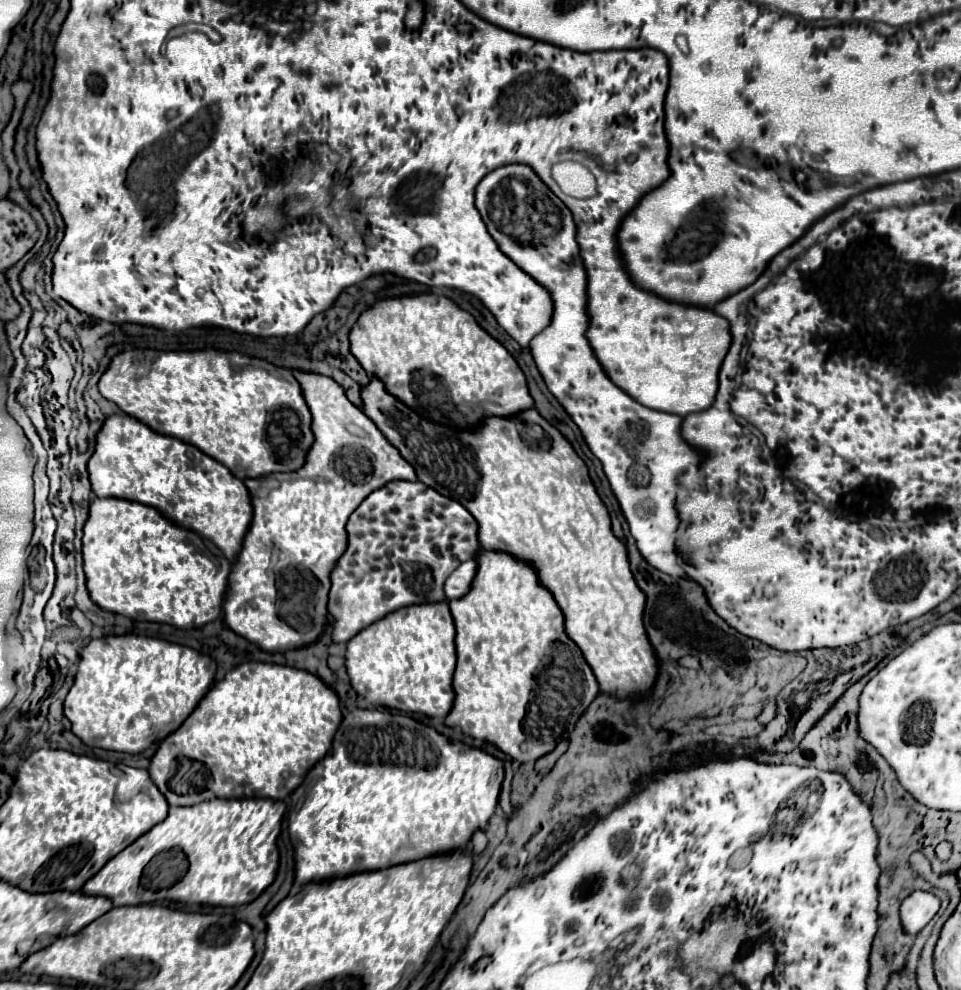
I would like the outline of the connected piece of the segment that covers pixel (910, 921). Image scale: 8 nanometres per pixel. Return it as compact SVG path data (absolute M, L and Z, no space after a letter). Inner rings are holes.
M914 891L908 899L904 899L900 907L900 917L904 923L904 931L910 935L920 933L928 921L938 913L940 897L926 891Z

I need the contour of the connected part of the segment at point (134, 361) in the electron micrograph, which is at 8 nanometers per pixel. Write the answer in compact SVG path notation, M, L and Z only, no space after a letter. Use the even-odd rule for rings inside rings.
M128 349L112 357L106 373L98 381L98 391L124 413L140 419L156 433L172 435L224 463L224 467L228 467L238 479L260 477L276 471L296 471L304 465L304 457L312 445L310 415L300 385L286 367L276 367L264 359L256 359L256 369L248 369L252 363L254 357L216 349L152 351L146 355Z

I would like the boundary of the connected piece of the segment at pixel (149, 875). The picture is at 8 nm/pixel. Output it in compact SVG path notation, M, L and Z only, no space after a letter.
M210 799L192 807L170 807L168 817L152 827L146 835L142 835L140 839L136 839L130 847L126 847L122 853L118 853L112 861L108 861L104 865L104 869L100 869L84 887L82 891L86 895L100 895L106 897L114 903L114 907L124 907L124 905L140 905L140 903L154 903L160 899L172 899L172 901L186 901L186 903L200 903L200 905L244 905L244 903L252 903L254 899L260 897L260 893L272 885L274 877L276 877L276 869L278 869L278 861L280 861L280 853L276 847L276 839L280 835L280 827L282 827L282 817L286 811L286 803L278 801L278 799Z

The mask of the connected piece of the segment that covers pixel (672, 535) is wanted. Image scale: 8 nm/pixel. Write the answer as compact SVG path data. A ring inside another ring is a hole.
M502 165L496 171L490 171L476 187L476 209L482 215L482 221L488 227L488 233L498 243L500 251L506 253L522 271L532 275L538 283L542 283L554 301L554 315L552 323L538 333L530 341L530 351L536 361L536 367L540 375L544 377L544 383L548 391L558 399L558 403L566 409L566 413L572 417L572 421L580 427L584 441L588 443L590 451L600 459L602 469L610 481L610 487L620 503L622 515L630 527L630 535L636 539L636 549L644 557L644 561L676 579L686 579L688 565L680 559L680 553L676 551L676 529L678 529L678 511L676 511L676 497L678 497L678 483L682 481L682 475L696 465L702 463L700 451L696 451L692 445L688 445L680 433L682 417L654 411L638 401L634 401L628 393L624 393L620 387L616 387L606 371L602 369L600 361L596 359L590 341L586 337L586 331L590 327L590 317L586 311L586 269L580 257L580 247L576 243L576 225L572 221L570 209L540 181L540 177L528 167L528 165ZM628 421L642 421L648 425L646 441L640 445L638 453L630 457L622 445L620 445L620 433Z

